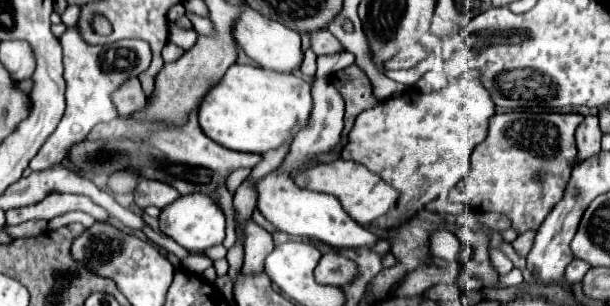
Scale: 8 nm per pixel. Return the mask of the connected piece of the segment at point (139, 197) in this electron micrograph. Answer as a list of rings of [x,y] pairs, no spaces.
[[[141,180],[139,186],[137,186],[137,194],[135,194],[135,202],[137,206],[141,208],[147,208],[147,206],[157,206],[157,208],[165,208],[169,204],[173,204],[181,194],[165,184],[165,182],[159,182],[159,180]]]

